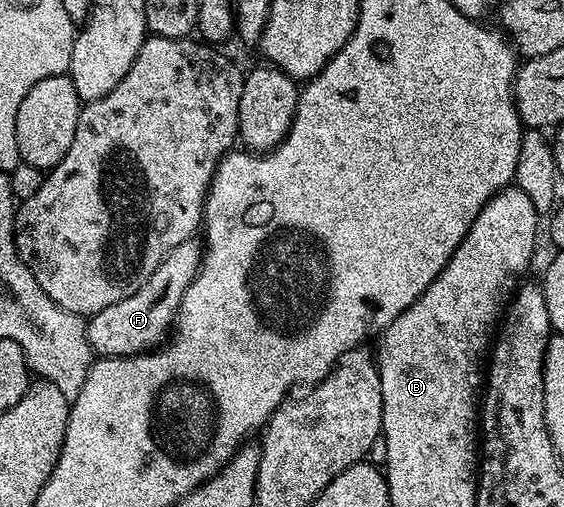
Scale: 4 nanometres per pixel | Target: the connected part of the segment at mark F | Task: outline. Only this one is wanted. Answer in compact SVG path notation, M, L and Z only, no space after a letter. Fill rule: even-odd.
M199 240L178 243L174 251L160 260L154 275L150 275L150 279L146 279L146 283L142 283L142 287L138 287L134 295L126 295L122 303L113 303L111 307L87 318L88 342L93 354L97 358L134 357L165 344L174 325L174 295L182 294L186 287L190 287L200 269L201 260L202 245Z

